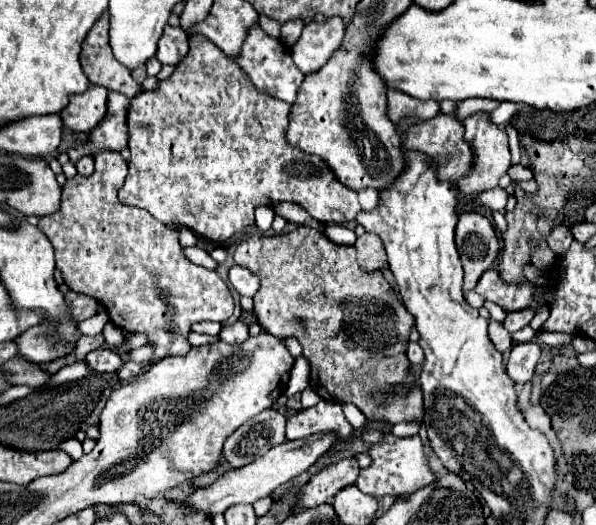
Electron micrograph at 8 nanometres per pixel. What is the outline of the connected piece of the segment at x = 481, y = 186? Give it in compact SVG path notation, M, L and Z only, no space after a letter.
M482 112L482 114L472 114L464 120L464 138L466 142L472 146L472 168L466 176L462 176L462 180L456 182L456 188L460 194L464 194L466 198L472 198L480 192L486 192L490 188L496 188L498 186L498 180L502 174L506 174L506 170L510 168L510 150L508 150L508 136L506 136L506 130L494 126L488 116Z

